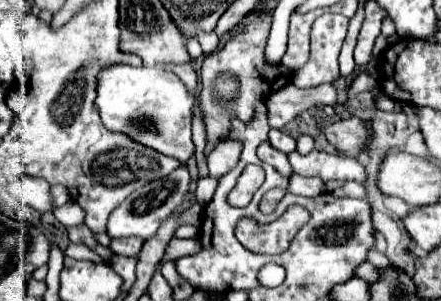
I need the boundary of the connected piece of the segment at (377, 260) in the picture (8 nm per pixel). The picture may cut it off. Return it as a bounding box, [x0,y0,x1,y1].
[368,249,398,268]

